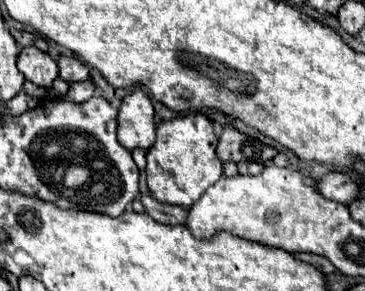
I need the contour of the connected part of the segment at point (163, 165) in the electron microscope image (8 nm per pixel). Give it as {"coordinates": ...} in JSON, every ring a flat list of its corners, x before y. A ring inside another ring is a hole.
{"coordinates":[[187,114,157,126,157,140,147,150,147,186,155,200,189,208,223,176,223,164,215,154,217,136,205,114]]}

